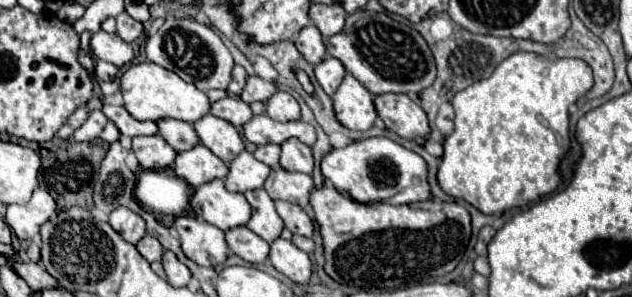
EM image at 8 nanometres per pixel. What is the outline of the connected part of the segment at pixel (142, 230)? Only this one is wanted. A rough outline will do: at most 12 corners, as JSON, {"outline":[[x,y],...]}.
{"outline":[[116,208],[108,224],[130,244],[144,234],[144,220]]}

